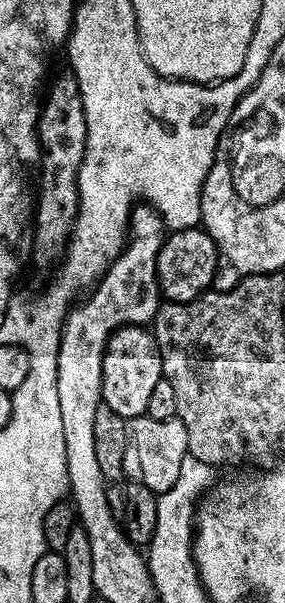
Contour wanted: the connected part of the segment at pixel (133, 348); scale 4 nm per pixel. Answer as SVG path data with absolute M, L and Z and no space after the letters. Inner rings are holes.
M145 326L120 327L106 342L102 370L102 402L108 409L112 409L112 413L125 420L145 415L156 381L163 377L160 349L153 334Z

